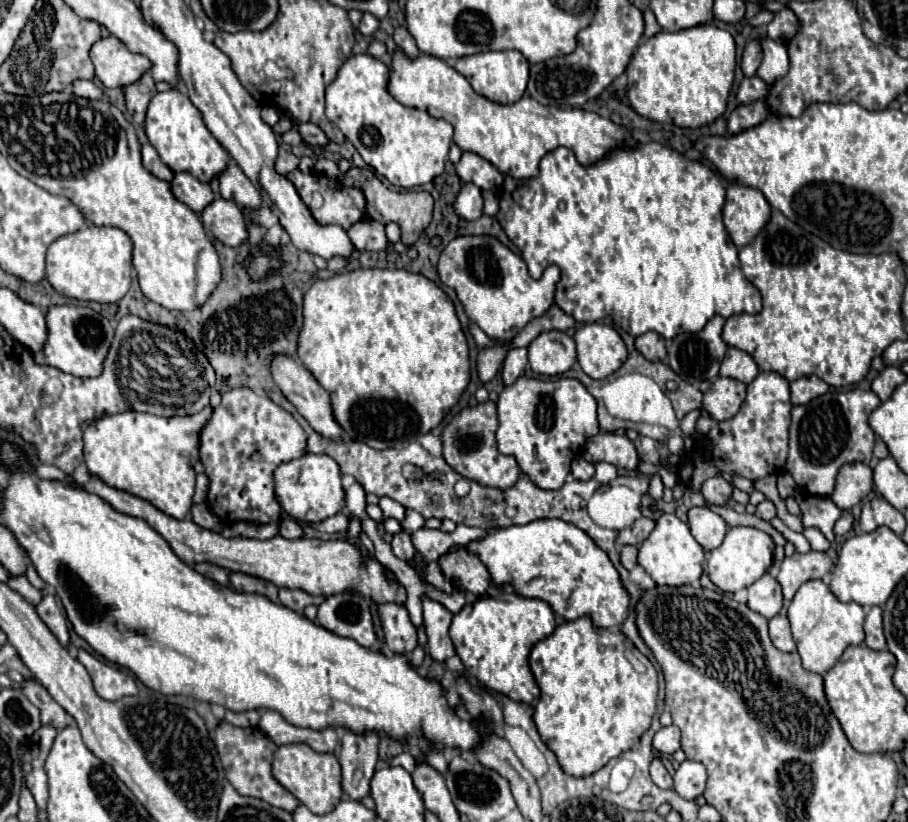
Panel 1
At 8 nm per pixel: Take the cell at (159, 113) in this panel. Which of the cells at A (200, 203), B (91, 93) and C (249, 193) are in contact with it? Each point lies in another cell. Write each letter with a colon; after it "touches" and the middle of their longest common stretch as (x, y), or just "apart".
A: touches (193, 175)
B: apart
C: touches (224, 168)

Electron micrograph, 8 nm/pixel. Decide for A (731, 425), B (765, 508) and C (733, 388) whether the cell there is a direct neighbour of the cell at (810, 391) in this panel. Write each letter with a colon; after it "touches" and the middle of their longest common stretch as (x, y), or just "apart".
A: touches (790, 393)
B: apart
C: apart

